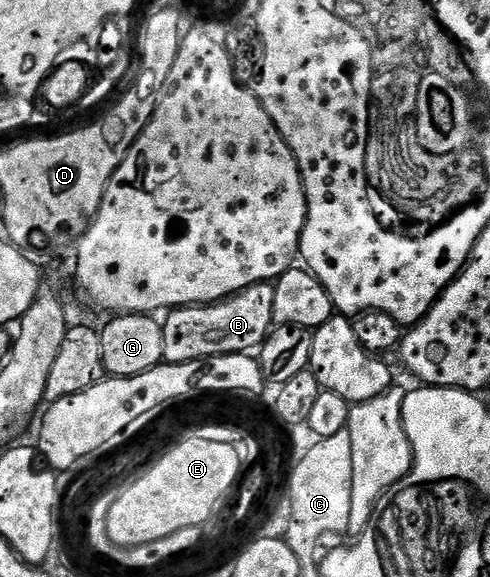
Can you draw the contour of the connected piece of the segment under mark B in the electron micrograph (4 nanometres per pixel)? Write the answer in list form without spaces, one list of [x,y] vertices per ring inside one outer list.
[[[255,283],[237,295],[229,295],[219,303],[193,305],[169,310],[163,316],[162,342],[165,363],[185,363],[209,359],[215,355],[252,353],[268,338],[274,326],[274,286]]]

